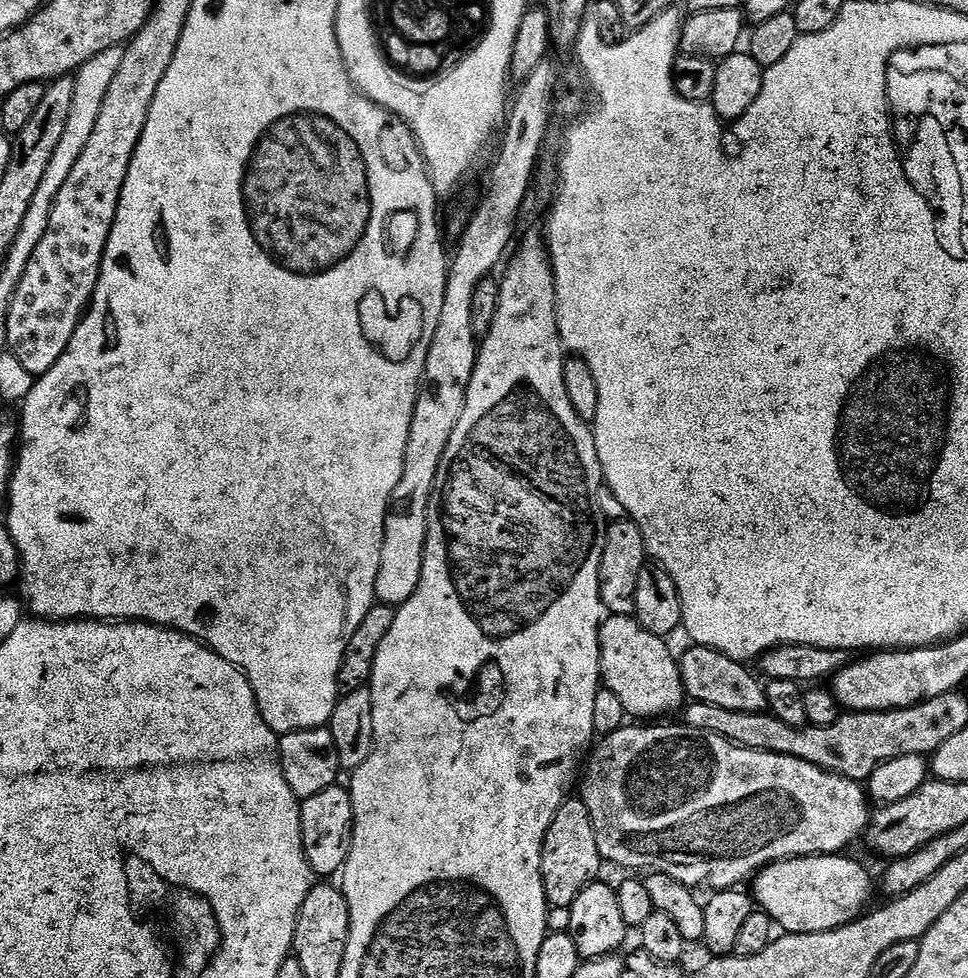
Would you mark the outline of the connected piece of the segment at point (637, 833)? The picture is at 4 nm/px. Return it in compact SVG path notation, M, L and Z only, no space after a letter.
M668 722L653 723L656 724L653 728L619 728L614 734L603 737L599 741L600 745L597 743L587 757L586 767L583 769L585 772L582 799L590 814L590 822L594 826L594 838L598 842L601 861L608 863L609 860L620 868L641 868L641 873L644 874L661 872L693 890L699 889L699 884L705 884L708 890L723 890L743 885L743 880L751 881L767 864L779 860L790 860L794 856L830 856L843 853L847 849L844 847L859 832L861 835L867 829L870 823L870 808L864 805L866 792L857 781L848 780L844 776L838 776L834 772L828 772L793 756L740 748L718 734L690 728L683 722L664 723Z

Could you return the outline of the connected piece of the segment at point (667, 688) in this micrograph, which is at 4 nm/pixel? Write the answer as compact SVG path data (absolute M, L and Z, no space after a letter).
M609 615L600 625L600 675L603 687L608 688L622 701L625 713L632 716L656 716L652 718L664 718L667 712L672 712L676 707L679 709L685 703L686 697L680 666L677 657L672 657L668 649L669 641L663 636L656 636L650 630L640 625L639 620L632 616Z

